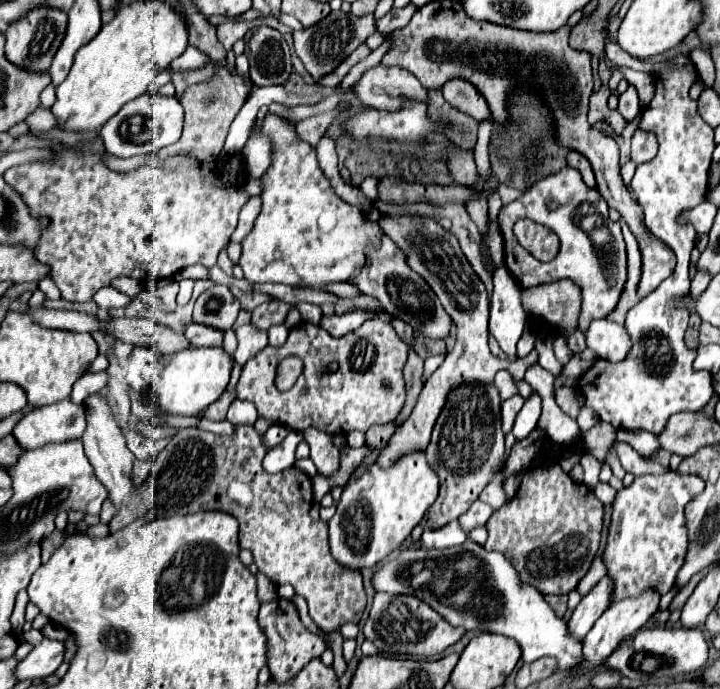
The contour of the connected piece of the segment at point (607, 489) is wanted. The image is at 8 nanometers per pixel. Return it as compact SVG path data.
M601 482L593 488L593 492L595 492L595 496L597 496L603 504L611 504L611 502L615 500L615 494L617 494L617 490L613 490L609 484L601 484Z

